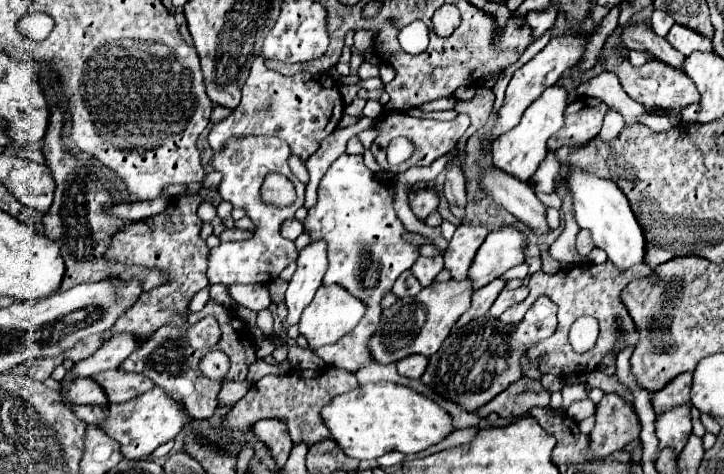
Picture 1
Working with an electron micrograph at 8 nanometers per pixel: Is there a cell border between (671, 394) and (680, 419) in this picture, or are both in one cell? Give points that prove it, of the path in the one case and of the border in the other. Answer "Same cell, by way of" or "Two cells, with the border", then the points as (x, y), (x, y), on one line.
Two cells, with the border (657, 416), (663, 414), (663, 412), (670, 411), (670, 409), (674, 408), (675, 406), (682, 406), (686, 403), (691, 402)

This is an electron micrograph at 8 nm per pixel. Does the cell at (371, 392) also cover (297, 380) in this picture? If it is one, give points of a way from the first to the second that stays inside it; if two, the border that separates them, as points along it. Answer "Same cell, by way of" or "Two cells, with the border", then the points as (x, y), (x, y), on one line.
Two cells, with the border (331, 438), (330, 430), (321, 416), (323, 408), (327, 407), (338, 395), (349, 393), (359, 386)

